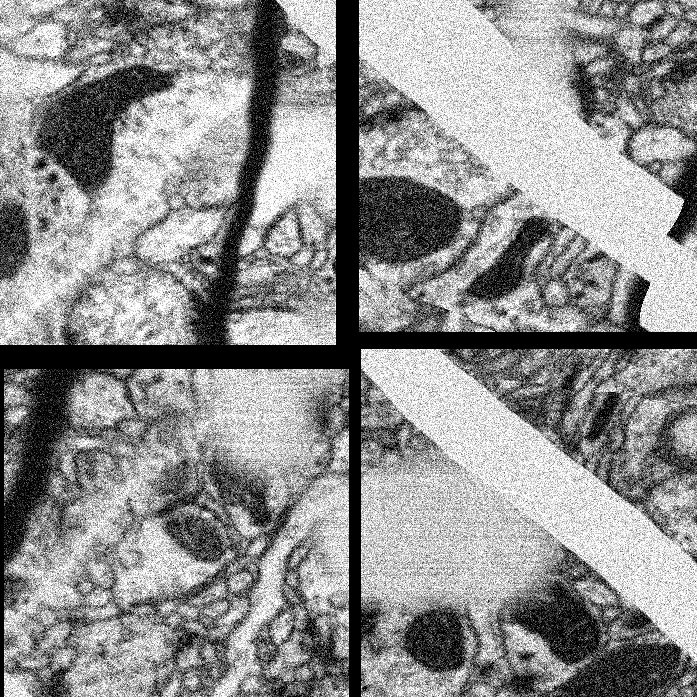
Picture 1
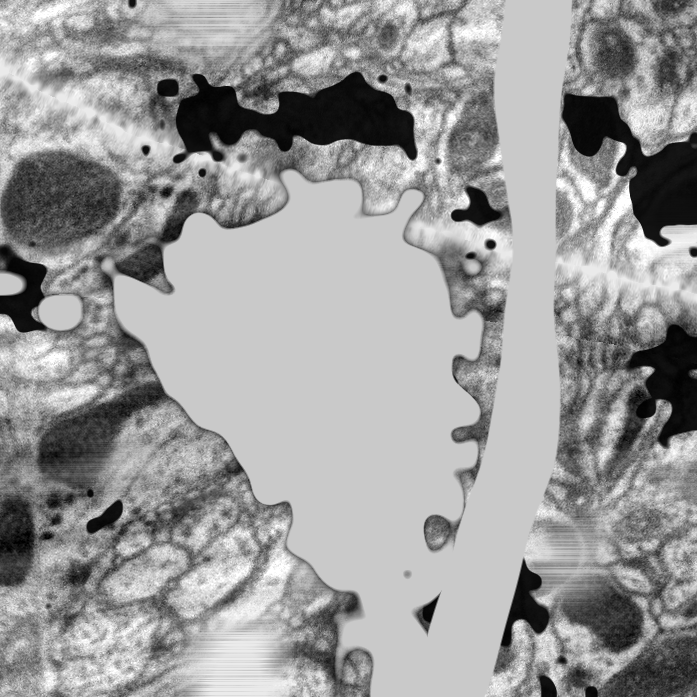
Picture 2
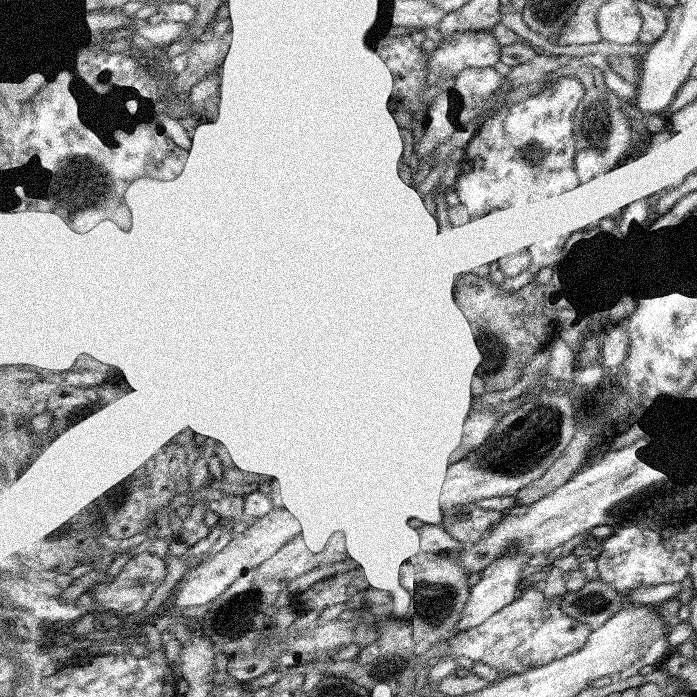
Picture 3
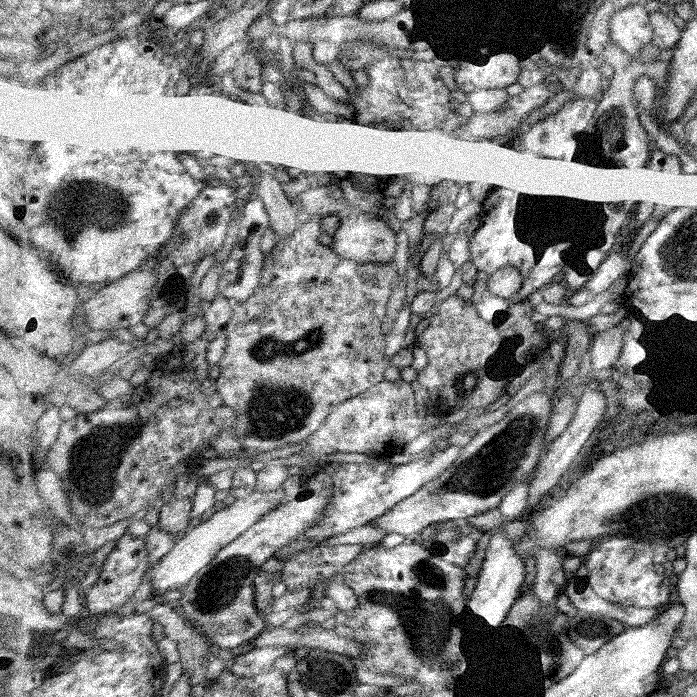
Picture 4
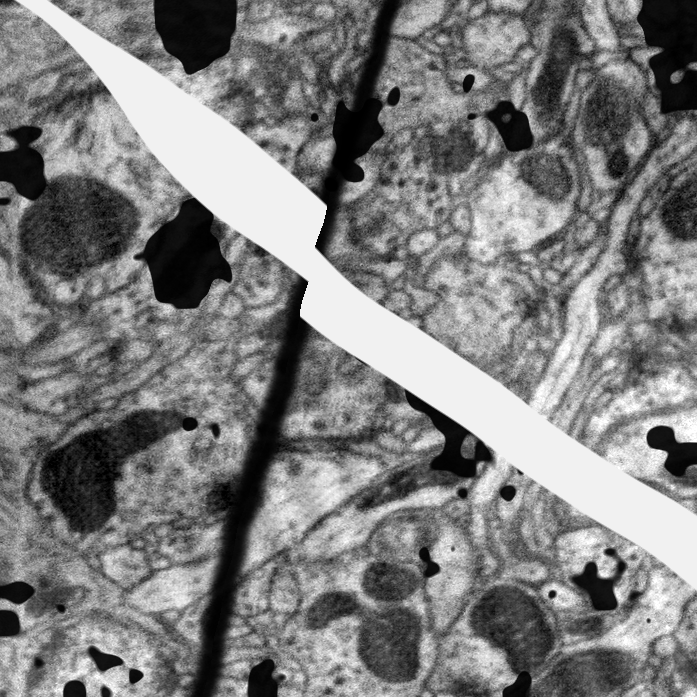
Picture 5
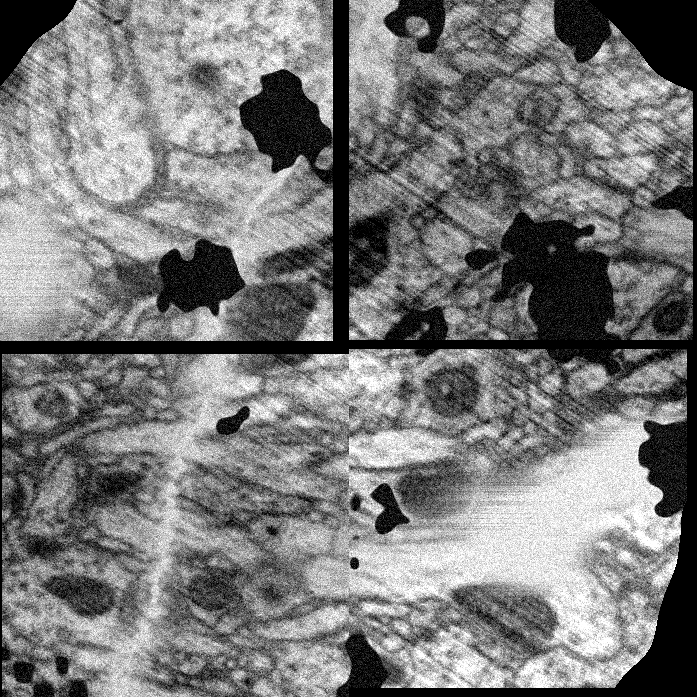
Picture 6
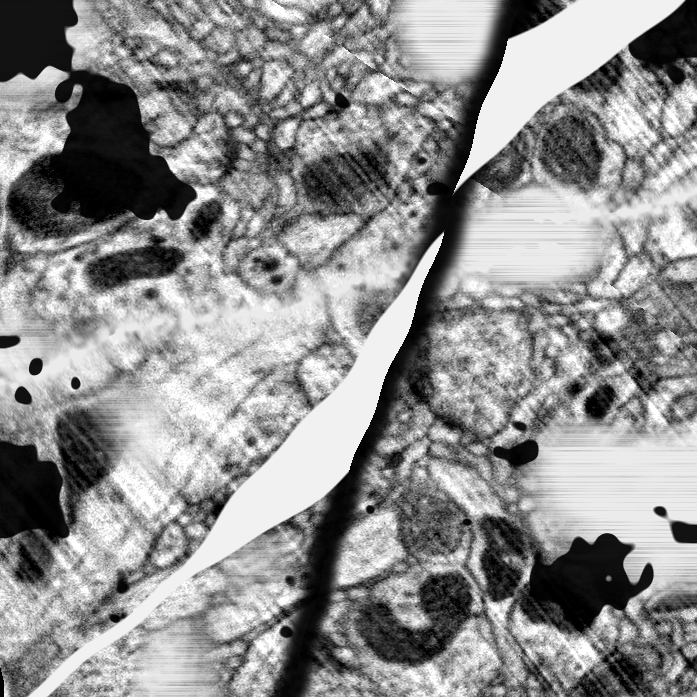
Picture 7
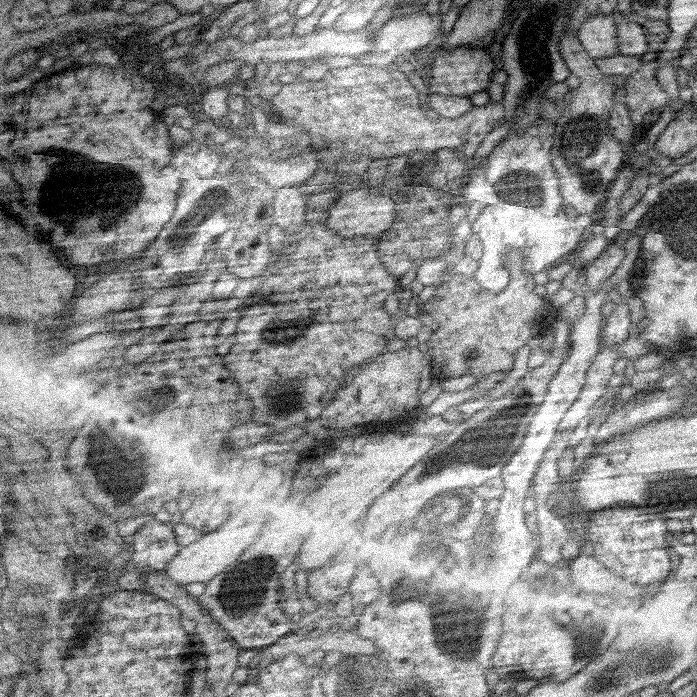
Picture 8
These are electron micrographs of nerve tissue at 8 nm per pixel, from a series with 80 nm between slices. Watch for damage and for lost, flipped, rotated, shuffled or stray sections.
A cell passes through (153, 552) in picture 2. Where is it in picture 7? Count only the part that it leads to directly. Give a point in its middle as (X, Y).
(186, 597)

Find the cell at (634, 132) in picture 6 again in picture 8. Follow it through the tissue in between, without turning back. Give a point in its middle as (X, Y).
(399, 37)

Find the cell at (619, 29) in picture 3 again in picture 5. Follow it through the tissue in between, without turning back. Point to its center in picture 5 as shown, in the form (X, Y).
(625, 3)

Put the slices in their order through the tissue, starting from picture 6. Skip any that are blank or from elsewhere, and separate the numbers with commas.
6, 3, 4, 8, 5, 1, 2, 7

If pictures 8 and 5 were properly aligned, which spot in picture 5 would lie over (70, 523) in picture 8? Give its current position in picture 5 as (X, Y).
(36, 547)

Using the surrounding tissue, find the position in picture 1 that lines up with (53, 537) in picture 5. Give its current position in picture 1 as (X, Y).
(64, 198)

